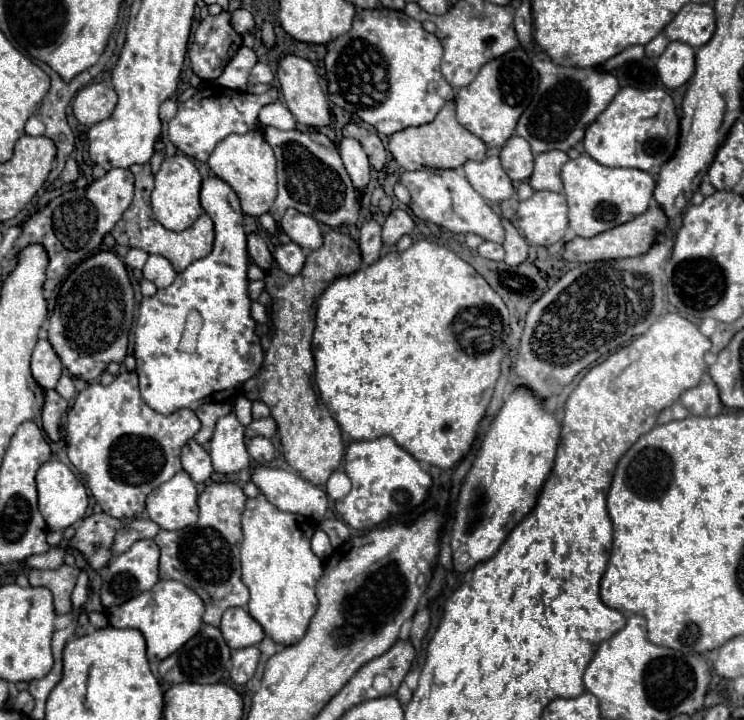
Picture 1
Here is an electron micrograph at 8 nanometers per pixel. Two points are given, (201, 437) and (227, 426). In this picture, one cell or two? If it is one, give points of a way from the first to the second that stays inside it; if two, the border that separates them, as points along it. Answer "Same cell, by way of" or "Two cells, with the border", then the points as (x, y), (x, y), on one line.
Two cells, with the border (210, 442), (217, 421), (221, 417), (228, 415), (232, 410), (234, 410)

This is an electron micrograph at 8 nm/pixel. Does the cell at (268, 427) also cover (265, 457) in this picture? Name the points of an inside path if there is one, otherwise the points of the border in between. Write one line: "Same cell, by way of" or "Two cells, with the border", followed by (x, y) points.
Two cells, with the border (247, 439), (258, 436), (273, 439)

